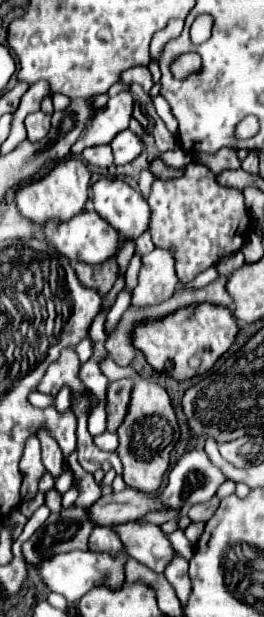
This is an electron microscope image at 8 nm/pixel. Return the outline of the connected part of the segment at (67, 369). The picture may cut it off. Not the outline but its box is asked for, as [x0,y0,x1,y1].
[38,349,98,407]

